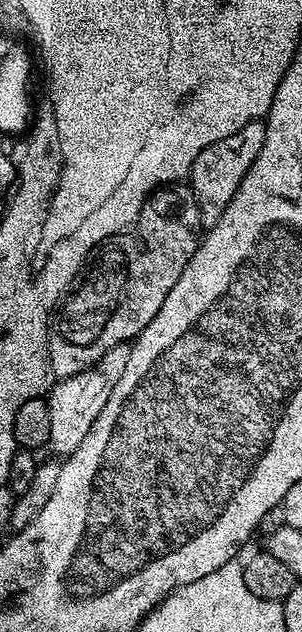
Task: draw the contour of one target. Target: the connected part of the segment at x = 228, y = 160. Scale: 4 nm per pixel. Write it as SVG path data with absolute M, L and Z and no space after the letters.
M262 121L244 123L244 127L240 127L240 131L234 132L233 135L228 135L228 139L220 139L220 143L204 147L204 151L196 155L190 168L188 184L194 190L196 203L200 207L203 230L212 228L220 219L220 215L224 215L224 207L232 203L236 187L240 187L244 175L248 175L248 167L256 163L256 155L260 155L260 147L264 147L265 134L266 127Z

